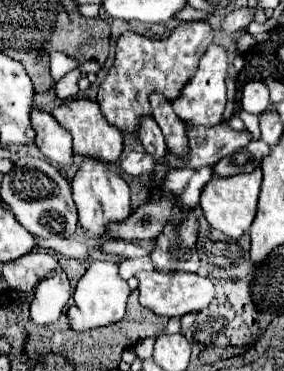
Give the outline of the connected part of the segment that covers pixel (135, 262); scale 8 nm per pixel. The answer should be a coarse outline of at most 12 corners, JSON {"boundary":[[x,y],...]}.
{"boundary":[[150,257],[124,259],[120,277],[130,279],[138,271],[154,271]]}

